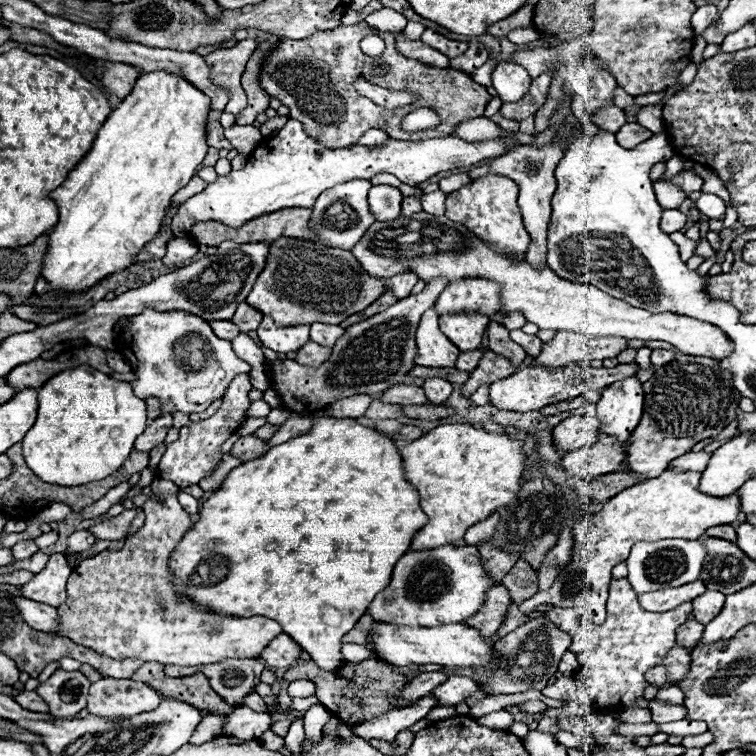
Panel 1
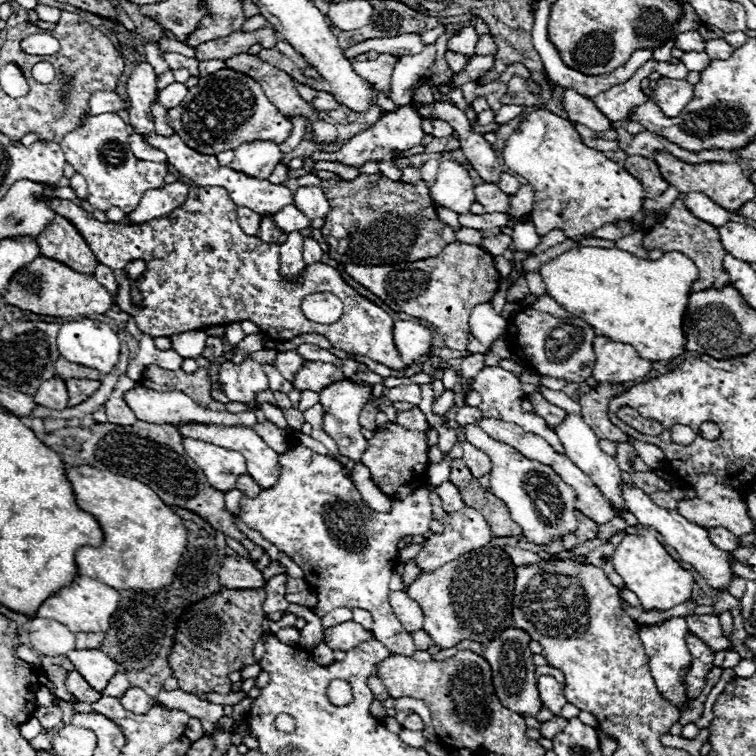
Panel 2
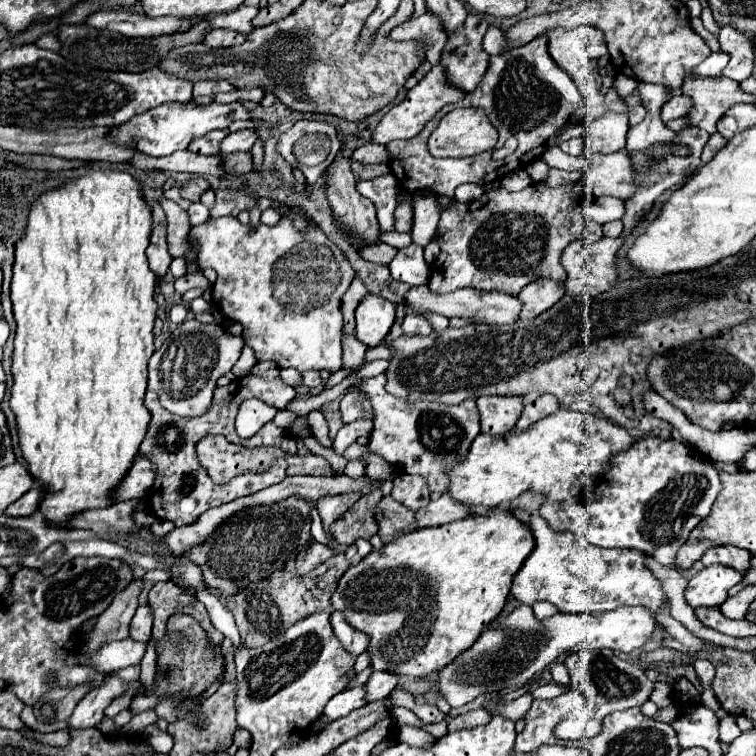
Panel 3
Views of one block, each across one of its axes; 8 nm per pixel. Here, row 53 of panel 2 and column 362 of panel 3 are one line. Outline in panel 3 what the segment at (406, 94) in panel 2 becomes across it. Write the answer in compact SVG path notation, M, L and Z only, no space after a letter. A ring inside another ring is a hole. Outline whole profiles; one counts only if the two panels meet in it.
M356 420L356 422L350 422L346 424L344 428L341 428L334 438L334 444L332 444L332 450L336 454L342 455L345 449L354 443L354 440L363 434L369 437L373 430L373 422L364 422L364 420Z

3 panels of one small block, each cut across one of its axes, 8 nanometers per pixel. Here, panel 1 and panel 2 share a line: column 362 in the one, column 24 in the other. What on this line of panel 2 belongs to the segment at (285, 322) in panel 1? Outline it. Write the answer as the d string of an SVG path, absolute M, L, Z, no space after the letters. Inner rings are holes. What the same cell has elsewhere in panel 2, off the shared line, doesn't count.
M38 256L36 260L32 260L30 266L26 266L26 270L18 272L14 280L10 280L4 300L6 304L26 308L34 314L58 316L58 318L68 318L68 316L82 318L90 314L106 314L114 304L110 292L92 274L78 274L66 264L54 262L46 256Z

